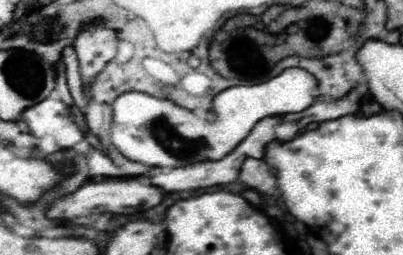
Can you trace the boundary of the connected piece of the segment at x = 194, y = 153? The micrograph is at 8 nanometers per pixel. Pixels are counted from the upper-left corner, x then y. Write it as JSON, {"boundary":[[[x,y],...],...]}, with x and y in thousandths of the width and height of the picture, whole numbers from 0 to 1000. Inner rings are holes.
{"boundary":[[[720,263],[655,325],[556,349],[526,388],[531,475],[511,475],[422,388],[318,357],[283,396],[273,545],[313,624],[367,655],[457,655],[491,631],[541,631],[566,608],[645,467],[764,427],[784,396],[784,333],[789,318],[774,286],[744,263]]]}

